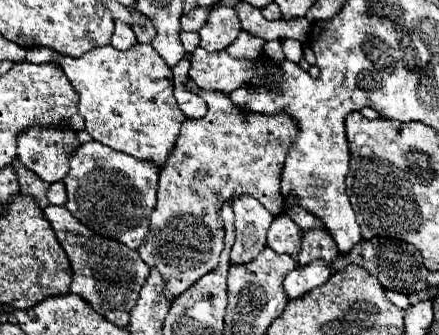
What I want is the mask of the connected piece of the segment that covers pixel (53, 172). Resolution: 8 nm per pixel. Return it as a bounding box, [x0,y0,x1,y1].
[17,126,81,184]

